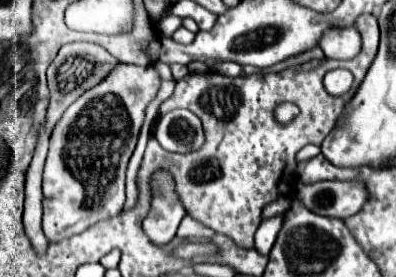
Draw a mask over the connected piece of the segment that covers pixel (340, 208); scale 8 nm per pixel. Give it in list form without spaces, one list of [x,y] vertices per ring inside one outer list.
[[[326,180],[316,184],[302,184],[298,186],[296,194],[312,212],[318,212],[322,216],[336,216],[342,220],[360,212],[368,200],[366,186],[356,180]]]

